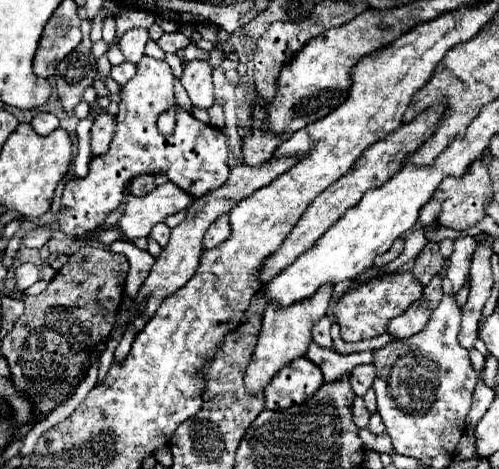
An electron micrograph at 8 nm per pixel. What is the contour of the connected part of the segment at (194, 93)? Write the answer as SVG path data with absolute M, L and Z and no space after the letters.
M190 61L184 67L184 75L180 79L192 105L198 109L208 109L214 103L214 87L212 87L212 69L208 61Z

